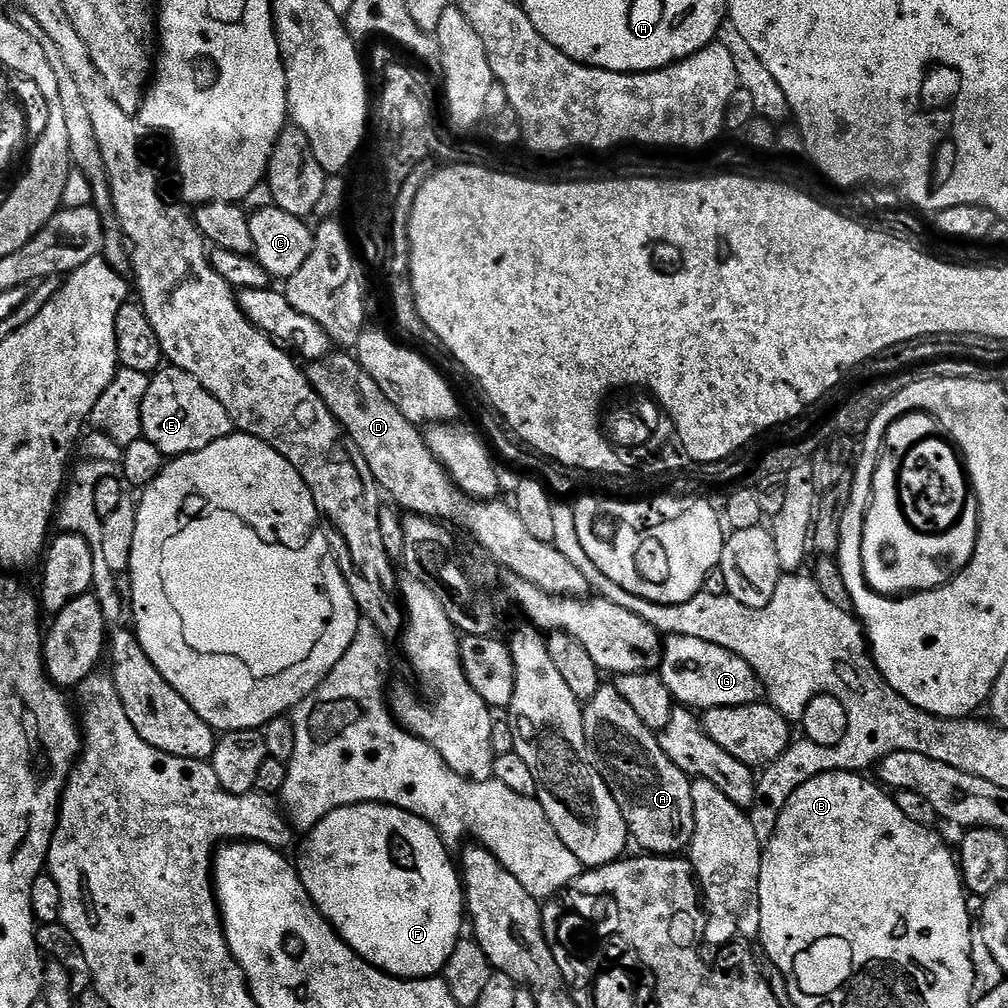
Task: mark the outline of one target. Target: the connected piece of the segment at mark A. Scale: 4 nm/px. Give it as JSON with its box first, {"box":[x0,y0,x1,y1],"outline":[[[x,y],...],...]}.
{"box":[584,686,694,857],"outline":[[[604,686],[600,695],[587,701],[584,708],[584,729],[588,746],[592,749],[592,763],[602,774],[610,794],[614,794],[614,802],[622,810],[622,818],[626,818],[631,839],[641,844],[643,851],[657,856],[675,857],[683,853],[691,845],[694,838],[694,794],[692,780],[670,758],[666,758],[666,750],[662,750],[657,733],[634,714],[630,702],[618,694],[614,686]]]}

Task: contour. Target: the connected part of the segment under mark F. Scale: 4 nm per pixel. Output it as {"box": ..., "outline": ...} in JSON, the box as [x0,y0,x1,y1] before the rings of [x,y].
{"box":[295,804,466,980],"outline":[[[351,804],[342,806],[326,818],[319,820],[316,825],[303,837],[304,845],[300,848],[300,860],[295,861],[296,871],[300,874],[302,886],[306,886],[306,894],[314,902],[314,906],[332,924],[333,930],[351,946],[368,964],[380,968],[388,976],[398,976],[401,980],[426,980],[436,978],[445,971],[448,959],[454,953],[455,946],[462,939],[460,927],[466,924],[466,893],[462,883],[461,873],[451,856],[449,845],[422,818],[410,814],[401,808],[389,804]]]}

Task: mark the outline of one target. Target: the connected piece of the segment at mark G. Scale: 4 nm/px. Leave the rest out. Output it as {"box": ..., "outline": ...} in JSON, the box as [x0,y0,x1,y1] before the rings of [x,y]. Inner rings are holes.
{"box":[658,636,762,710],"outline":[[[685,636],[671,637],[672,645],[665,647],[658,669],[658,675],[662,683],[670,690],[673,701],[677,705],[689,710],[707,710],[721,708],[722,706],[742,706],[754,704],[761,699],[762,685],[760,677],[755,670],[745,662],[738,654],[727,652],[722,646],[704,642],[702,638],[686,638]]]}

